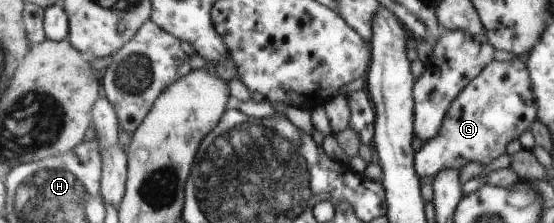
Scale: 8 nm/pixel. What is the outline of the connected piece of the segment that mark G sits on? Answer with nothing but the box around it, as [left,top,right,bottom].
[414,57,538,178]

